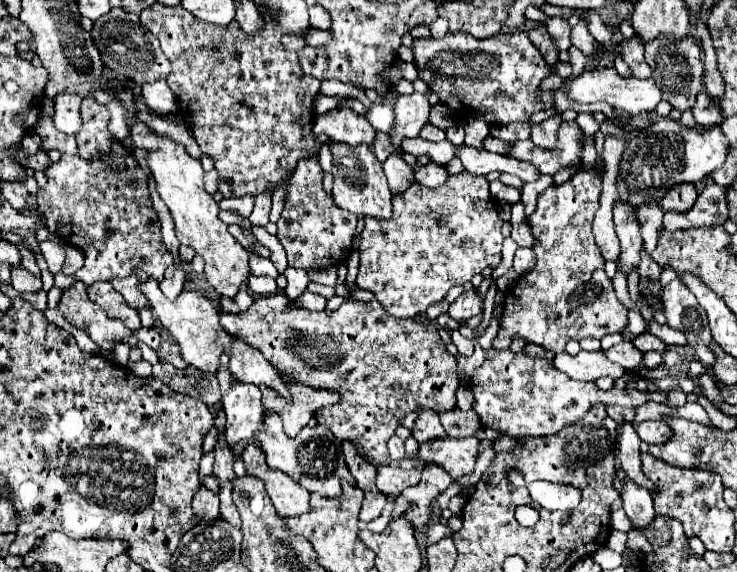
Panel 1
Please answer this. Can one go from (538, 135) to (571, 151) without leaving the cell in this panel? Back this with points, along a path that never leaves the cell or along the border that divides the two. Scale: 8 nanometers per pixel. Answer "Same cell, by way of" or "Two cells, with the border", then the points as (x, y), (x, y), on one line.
Two cells, with the border (530, 140), (533, 141), (533, 143), (537, 147), (540, 147), (541, 149), (555, 148), (558, 139), (559, 128), (564, 121)

